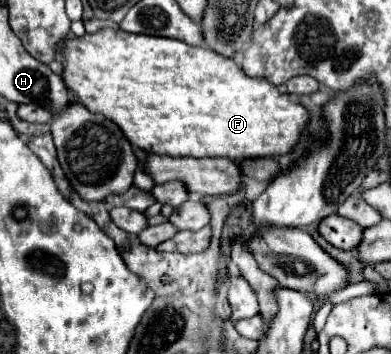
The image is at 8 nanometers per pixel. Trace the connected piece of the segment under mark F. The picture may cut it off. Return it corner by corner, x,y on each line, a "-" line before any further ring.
101,28
95,34
85,32
79,38
67,38
61,44
61,54
61,78
67,90
75,92
89,112
103,114
115,122
133,146
149,154
211,156
235,162
245,158
279,156
293,150
299,132
309,122
307,110
299,102
293,102
287,92
267,84
267,80
247,76
233,58
217,56
201,46
187,46
181,40

